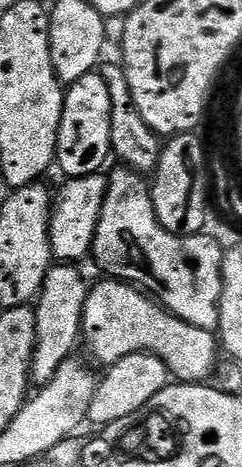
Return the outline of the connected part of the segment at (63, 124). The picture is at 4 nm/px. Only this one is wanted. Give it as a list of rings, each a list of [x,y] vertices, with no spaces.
[[[98,72],[74,80],[65,89],[62,120],[58,124],[55,165],[65,179],[101,173],[112,154],[110,140],[110,88]]]

